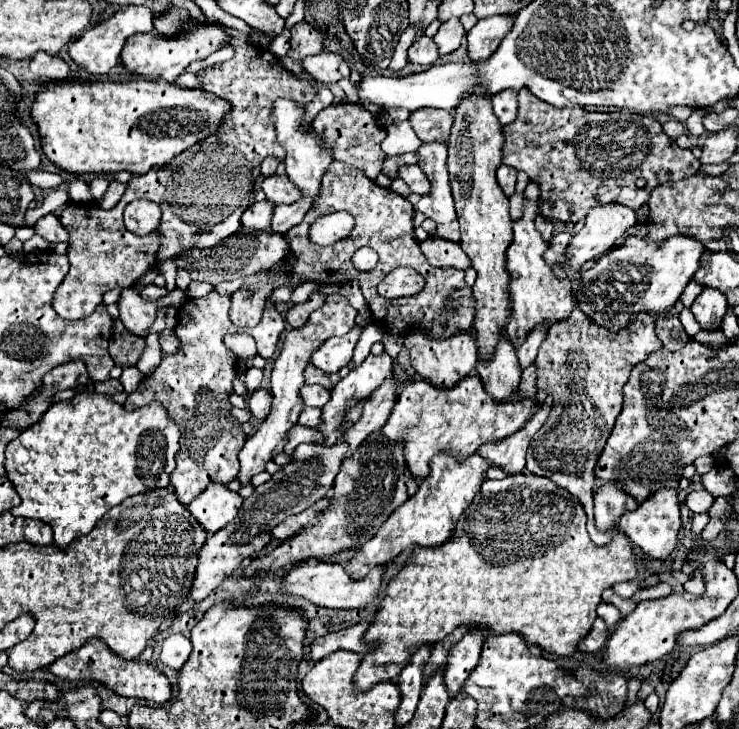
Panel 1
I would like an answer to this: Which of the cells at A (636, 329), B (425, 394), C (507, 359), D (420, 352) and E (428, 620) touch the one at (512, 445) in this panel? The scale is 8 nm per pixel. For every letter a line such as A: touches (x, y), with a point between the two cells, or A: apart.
A: touches (539, 428)
B: touches (506, 437)
C: apart
D: apart
E: touches (515, 474)

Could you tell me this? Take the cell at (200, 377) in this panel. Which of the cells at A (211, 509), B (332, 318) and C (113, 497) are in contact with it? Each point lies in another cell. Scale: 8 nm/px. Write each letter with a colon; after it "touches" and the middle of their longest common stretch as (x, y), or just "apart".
A: touches (205, 489)
B: touches (237, 457)
C: touches (169, 419)

